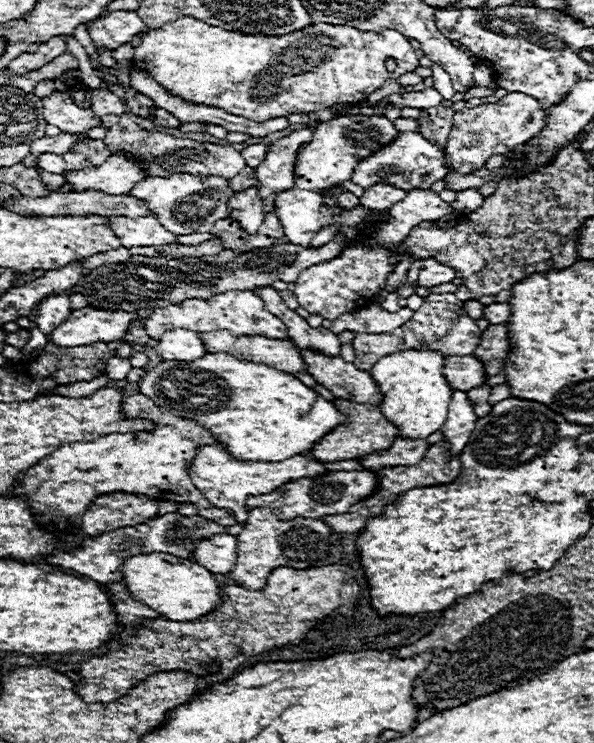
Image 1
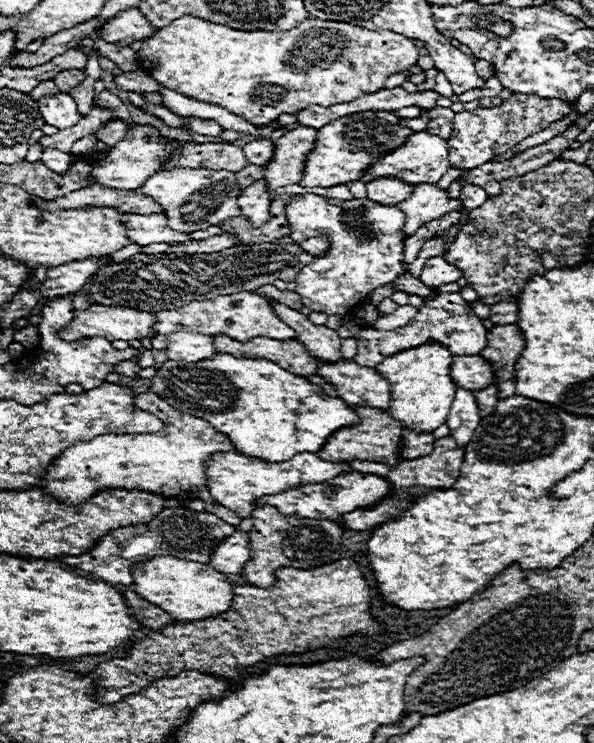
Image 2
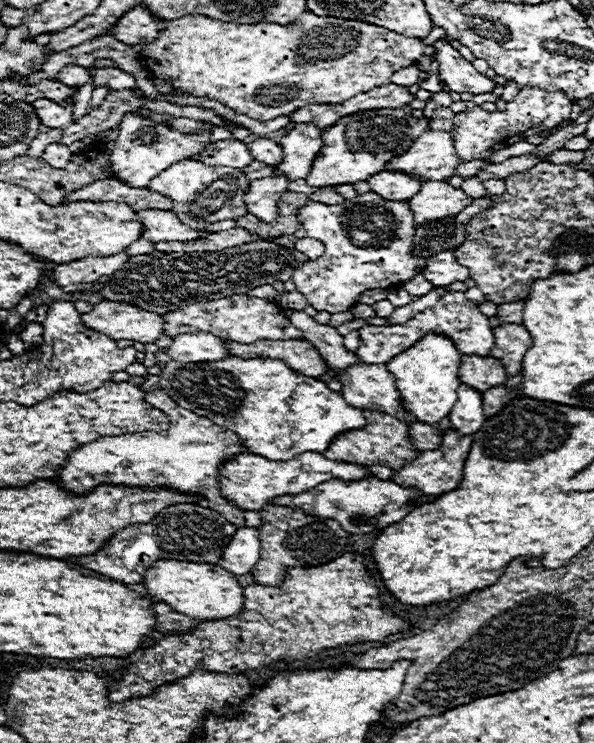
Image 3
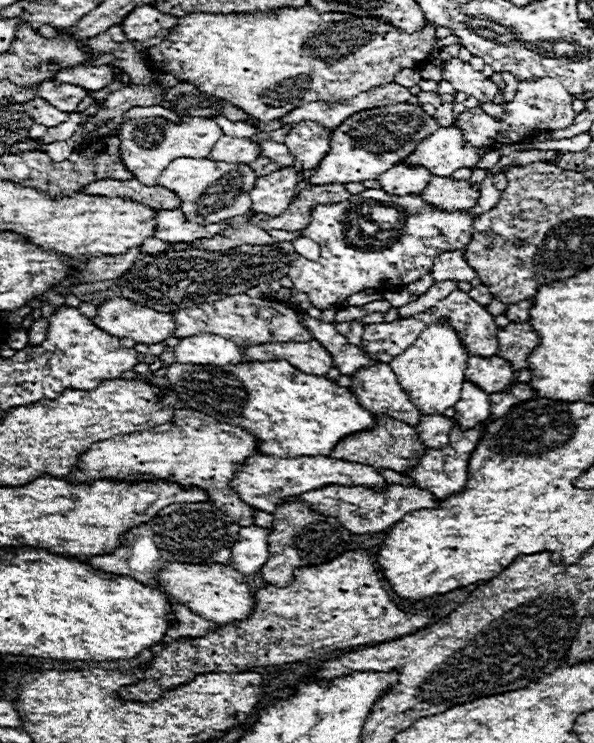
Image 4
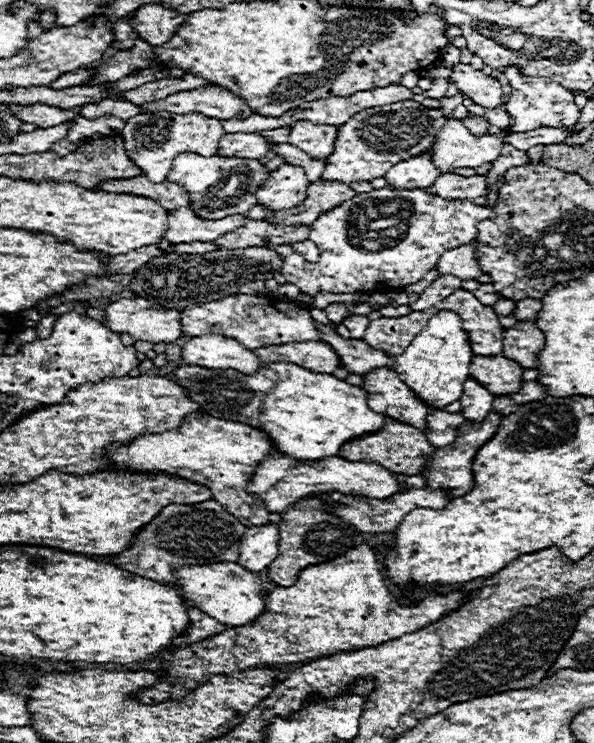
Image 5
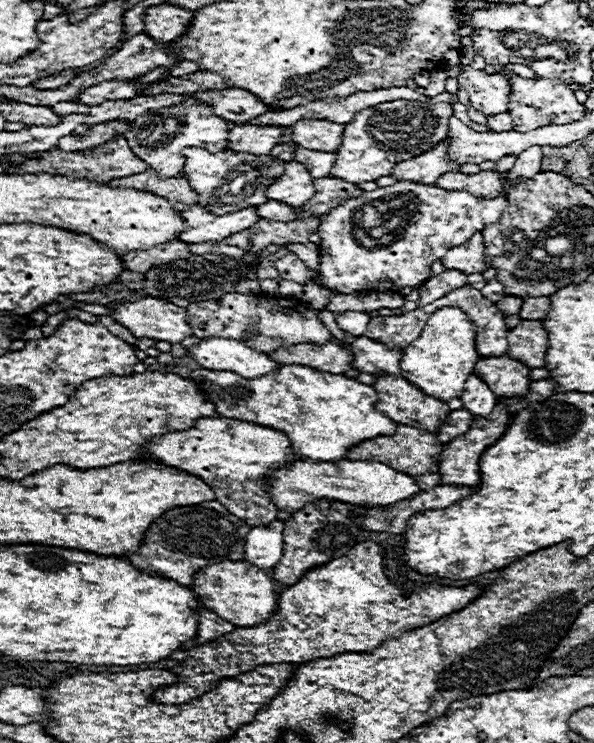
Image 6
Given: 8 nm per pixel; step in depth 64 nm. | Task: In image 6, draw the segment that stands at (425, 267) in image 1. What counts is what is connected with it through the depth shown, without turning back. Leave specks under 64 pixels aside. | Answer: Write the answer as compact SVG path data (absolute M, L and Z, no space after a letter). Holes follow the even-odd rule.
M480 232L470 238L470 242L464 242L462 246L456 246L454 250L448 250L442 258L442 264L446 270L458 270L466 276L470 274L482 274L488 270L484 262L484 244Z

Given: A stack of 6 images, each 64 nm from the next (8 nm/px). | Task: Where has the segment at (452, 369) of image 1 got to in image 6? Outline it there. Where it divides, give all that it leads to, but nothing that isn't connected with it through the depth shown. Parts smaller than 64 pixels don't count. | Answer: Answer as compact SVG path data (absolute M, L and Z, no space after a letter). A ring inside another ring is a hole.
M508 356L480 358L474 366L474 374L478 374L496 396L524 394L530 384L528 372L528 366Z

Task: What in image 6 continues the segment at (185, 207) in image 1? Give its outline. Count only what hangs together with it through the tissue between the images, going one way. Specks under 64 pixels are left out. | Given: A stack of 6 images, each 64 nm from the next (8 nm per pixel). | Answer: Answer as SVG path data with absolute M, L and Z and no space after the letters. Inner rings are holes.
M186 148L182 152L186 158L180 174L188 178L188 184L198 192L198 206L202 206L210 214L226 214L238 212L242 208L260 206L266 202L264 192L270 182L278 178L284 170L284 162L278 164L270 156L254 156L254 154L230 154L230 150L222 150L218 154L210 154L198 148Z

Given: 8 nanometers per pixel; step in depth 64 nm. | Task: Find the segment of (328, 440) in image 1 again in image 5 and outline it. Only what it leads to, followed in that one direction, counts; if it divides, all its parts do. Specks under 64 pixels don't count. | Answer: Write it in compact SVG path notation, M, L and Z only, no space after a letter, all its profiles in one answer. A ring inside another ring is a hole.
M386 416L382 430L360 436L360 438L354 438L354 440L342 444L338 456L344 458L344 460L350 460L350 462L374 462L374 464L384 466L386 470L396 472L396 474L414 476L424 468L426 460L430 458L430 454L434 454L434 450L436 448L430 446L430 442L422 434L422 430Z

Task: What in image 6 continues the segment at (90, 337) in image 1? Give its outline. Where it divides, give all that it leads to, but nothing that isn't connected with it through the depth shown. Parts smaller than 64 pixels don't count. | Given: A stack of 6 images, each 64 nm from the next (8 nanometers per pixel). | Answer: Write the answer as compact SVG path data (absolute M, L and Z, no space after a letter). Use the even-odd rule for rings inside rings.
M140 298L134 302L122 302L114 306L112 318L122 324L124 328L128 328L136 338L150 338L154 342L182 342L186 336L192 336L192 328L186 324L184 320L186 310L178 308L170 302L162 302L158 298Z

